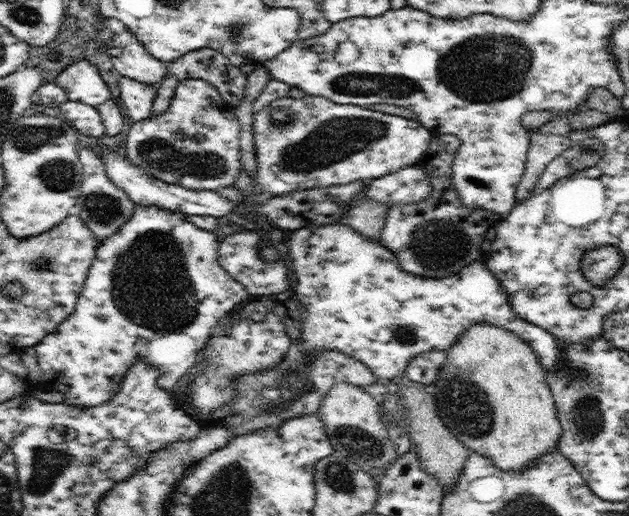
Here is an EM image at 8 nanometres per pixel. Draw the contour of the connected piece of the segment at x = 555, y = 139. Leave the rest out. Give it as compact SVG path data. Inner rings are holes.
M537 130L529 133L529 149L526 157L524 175L516 187L517 202L528 199L535 192L536 183L544 173L546 165L552 162L560 153L570 148L569 137L554 134L542 134Z

